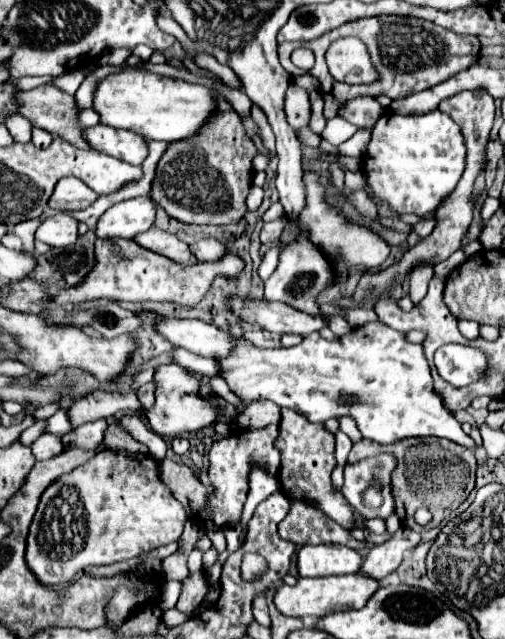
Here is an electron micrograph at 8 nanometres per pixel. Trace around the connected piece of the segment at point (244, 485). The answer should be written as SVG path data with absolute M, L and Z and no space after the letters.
M270 424L260 430L242 430L242 432L236 432L228 438L214 442L210 450L210 468L208 468L208 476L214 486L214 492L210 494L210 506L222 506L222 514L224 514L222 520L240 518L240 512L248 494L248 470L250 470L252 456L260 466L268 470L268 474L276 476L276 470L280 466L280 454L274 448L276 436L278 436L278 426Z

